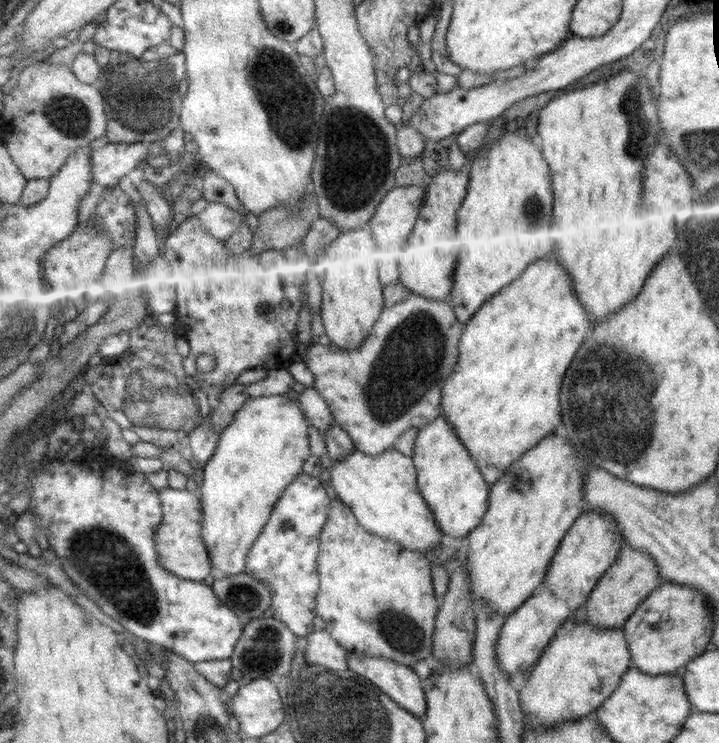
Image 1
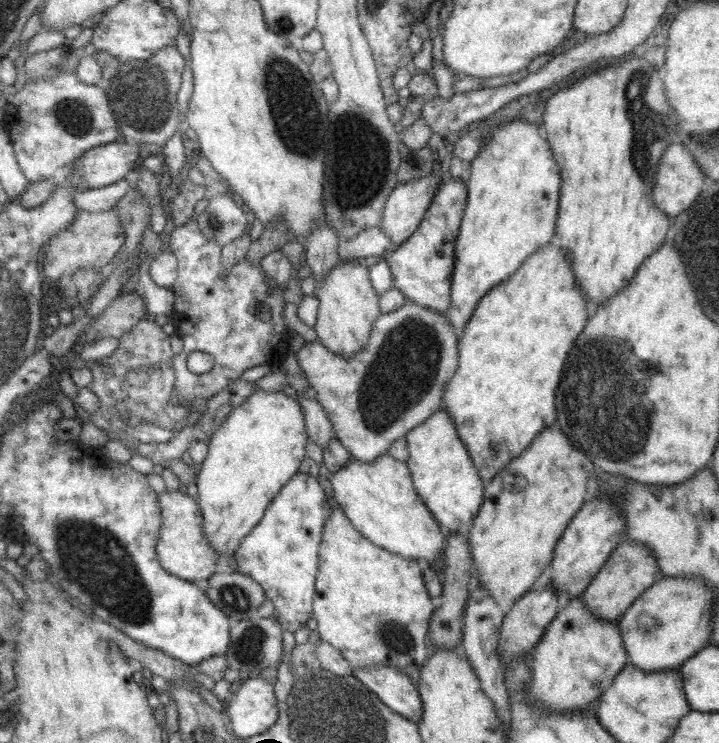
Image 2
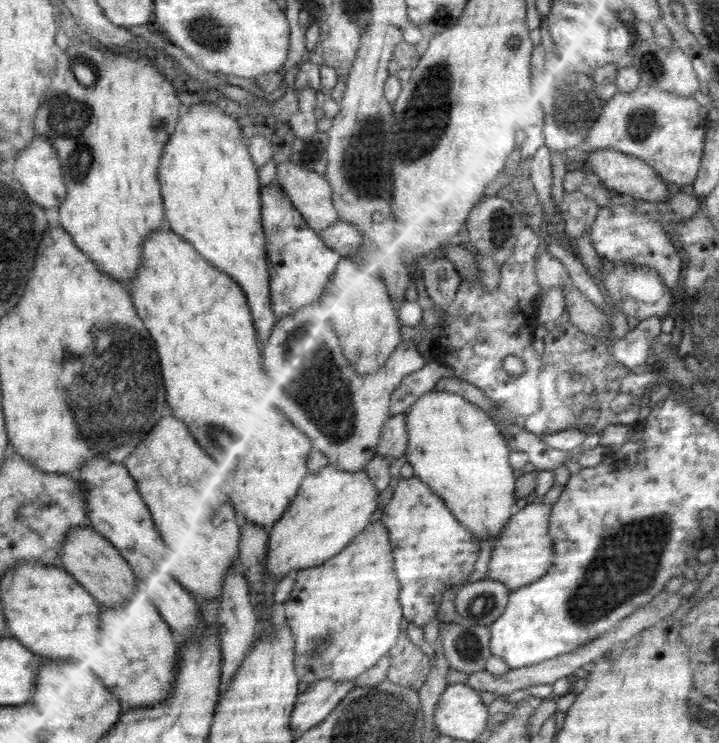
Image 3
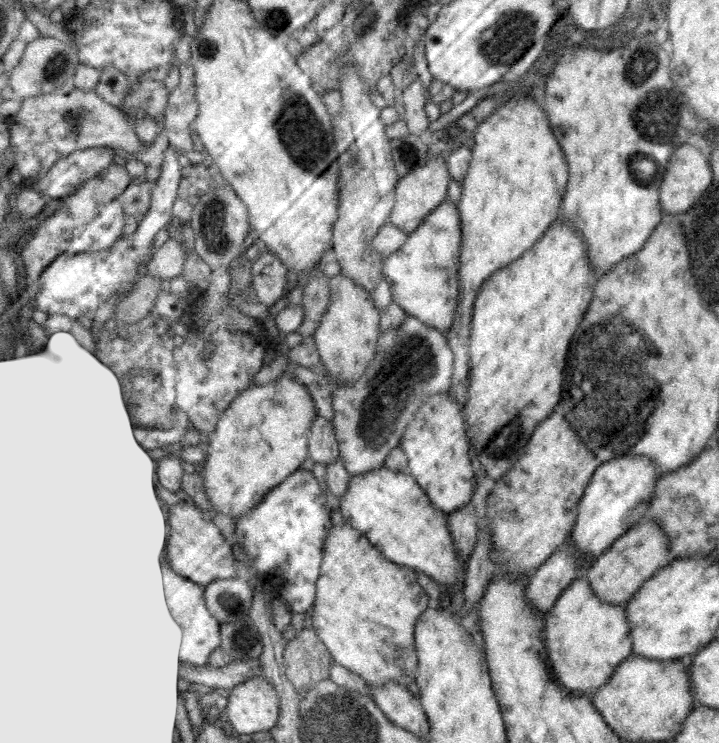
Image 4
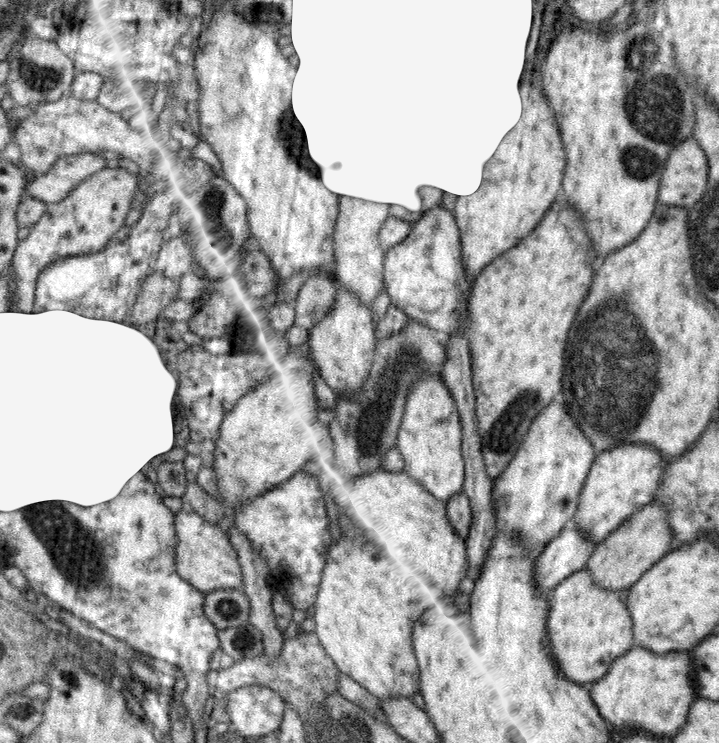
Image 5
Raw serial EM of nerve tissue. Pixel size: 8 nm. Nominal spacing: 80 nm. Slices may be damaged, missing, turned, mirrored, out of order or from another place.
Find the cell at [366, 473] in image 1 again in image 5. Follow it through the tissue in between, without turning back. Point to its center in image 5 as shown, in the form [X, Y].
[407, 525]

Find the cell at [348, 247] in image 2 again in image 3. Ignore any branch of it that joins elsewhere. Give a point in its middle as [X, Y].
[341, 237]

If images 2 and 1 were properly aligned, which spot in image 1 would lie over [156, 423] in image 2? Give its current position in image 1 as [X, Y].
[161, 422]

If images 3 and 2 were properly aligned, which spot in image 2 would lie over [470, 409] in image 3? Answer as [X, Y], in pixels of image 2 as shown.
[244, 404]

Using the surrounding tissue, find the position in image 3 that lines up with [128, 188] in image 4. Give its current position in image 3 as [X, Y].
[586, 193]

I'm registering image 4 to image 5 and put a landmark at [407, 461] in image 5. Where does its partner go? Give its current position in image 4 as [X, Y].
[409, 465]

